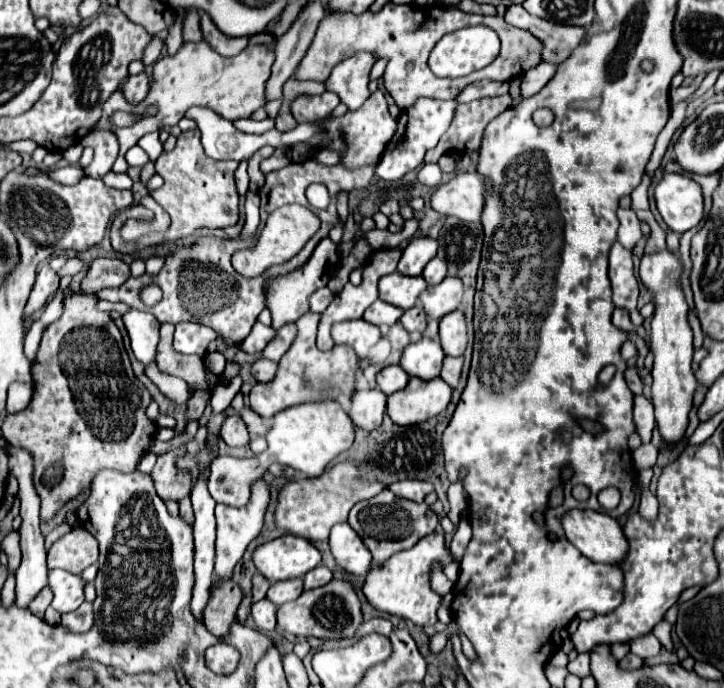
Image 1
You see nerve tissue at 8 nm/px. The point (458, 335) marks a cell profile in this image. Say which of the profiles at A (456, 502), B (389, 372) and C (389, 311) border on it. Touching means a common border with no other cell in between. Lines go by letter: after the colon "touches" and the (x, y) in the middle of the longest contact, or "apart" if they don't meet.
A: apart
B: apart
C: apart

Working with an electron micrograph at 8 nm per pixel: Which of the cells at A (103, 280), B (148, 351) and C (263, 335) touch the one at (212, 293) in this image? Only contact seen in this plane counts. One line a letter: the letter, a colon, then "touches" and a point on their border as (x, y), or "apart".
A: touches (113, 287)
B: touches (148, 312)
C: touches (248, 333)

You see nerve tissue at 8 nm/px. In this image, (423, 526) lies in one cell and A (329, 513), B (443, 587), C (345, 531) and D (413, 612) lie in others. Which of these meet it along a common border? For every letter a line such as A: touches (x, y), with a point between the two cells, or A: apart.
A: touches (363, 500)
B: apart
C: touches (362, 540)
D: touches (405, 549)

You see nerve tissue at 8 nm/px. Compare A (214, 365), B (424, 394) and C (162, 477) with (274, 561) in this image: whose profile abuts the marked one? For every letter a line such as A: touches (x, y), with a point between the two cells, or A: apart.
A: apart
B: apart
C: apart

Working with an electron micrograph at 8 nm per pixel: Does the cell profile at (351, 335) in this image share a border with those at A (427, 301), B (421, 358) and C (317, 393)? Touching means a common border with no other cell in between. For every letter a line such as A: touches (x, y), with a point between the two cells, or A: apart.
A: apart
B: apart
C: touches (351, 347)

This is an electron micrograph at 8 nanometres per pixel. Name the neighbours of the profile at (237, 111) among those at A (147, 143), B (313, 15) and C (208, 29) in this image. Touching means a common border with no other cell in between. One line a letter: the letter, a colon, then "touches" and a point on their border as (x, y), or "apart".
A: touches (146, 133)
B: touches (270, 70)
C: touches (221, 54)

